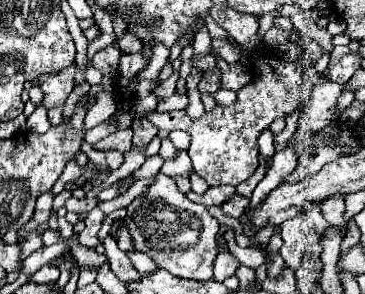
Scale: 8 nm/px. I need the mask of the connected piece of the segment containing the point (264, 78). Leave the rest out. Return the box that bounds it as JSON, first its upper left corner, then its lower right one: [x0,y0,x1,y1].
[148,56,310,186]

